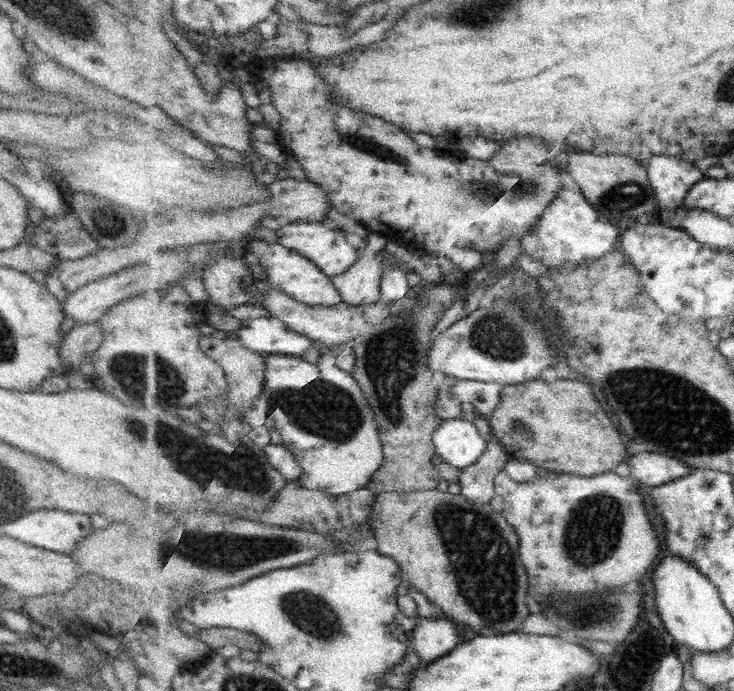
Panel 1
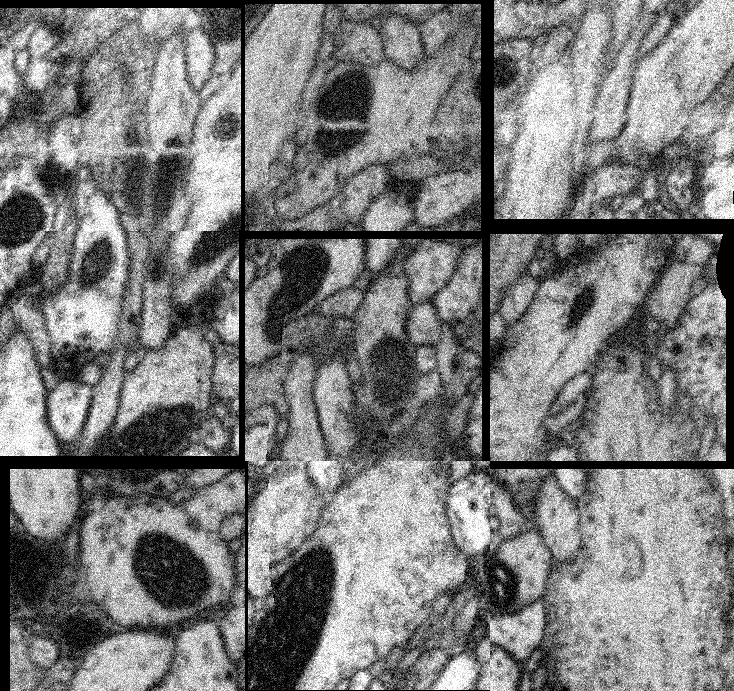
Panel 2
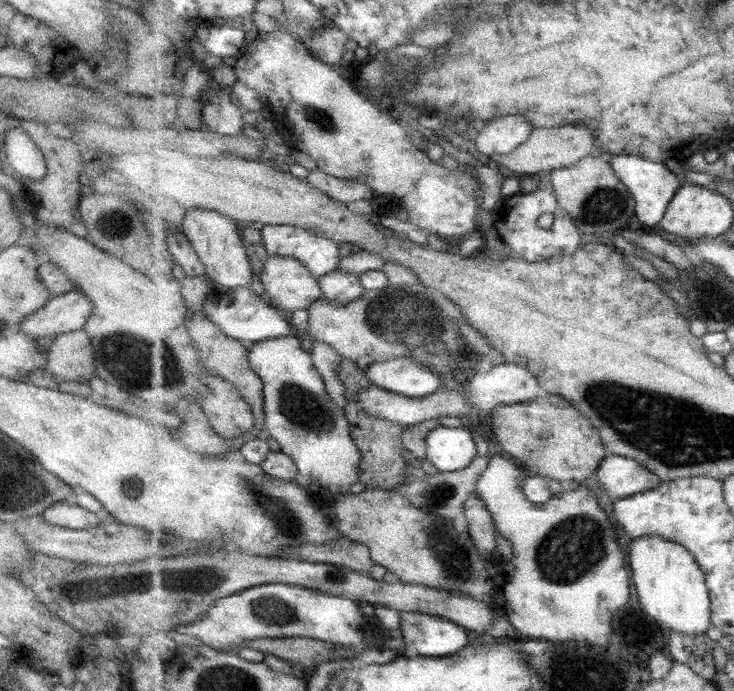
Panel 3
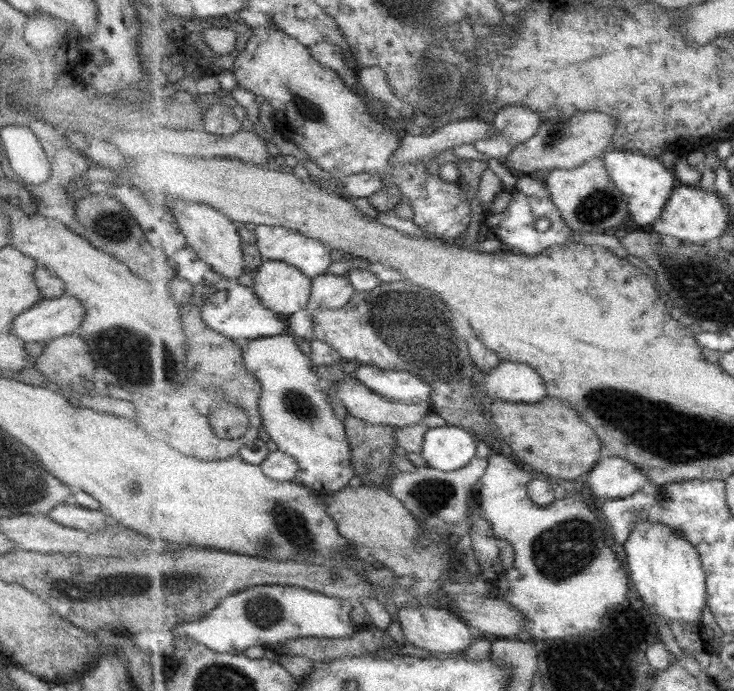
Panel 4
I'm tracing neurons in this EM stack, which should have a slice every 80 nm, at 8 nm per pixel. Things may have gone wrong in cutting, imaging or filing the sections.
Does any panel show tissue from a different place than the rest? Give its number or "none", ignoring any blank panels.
none

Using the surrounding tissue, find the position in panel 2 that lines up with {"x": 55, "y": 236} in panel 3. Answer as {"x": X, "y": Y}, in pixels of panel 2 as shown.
{"x": 475, "y": 26}

